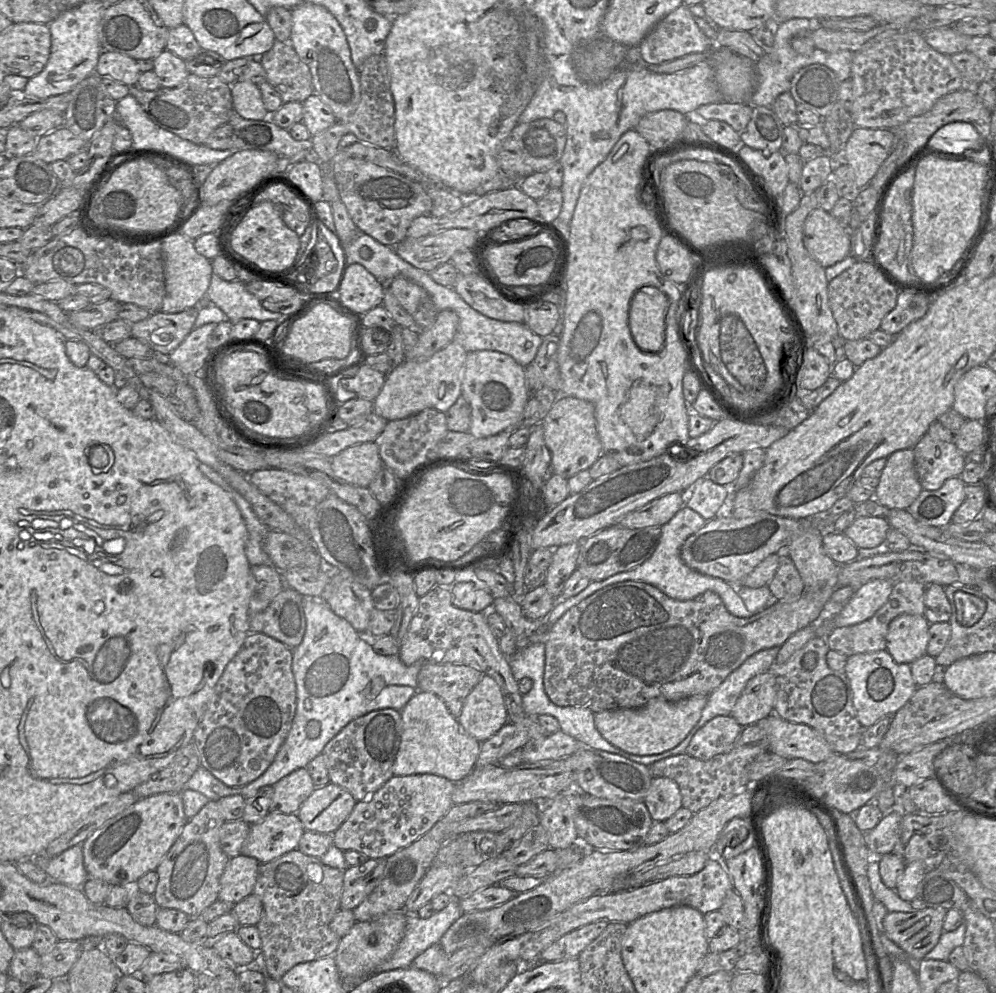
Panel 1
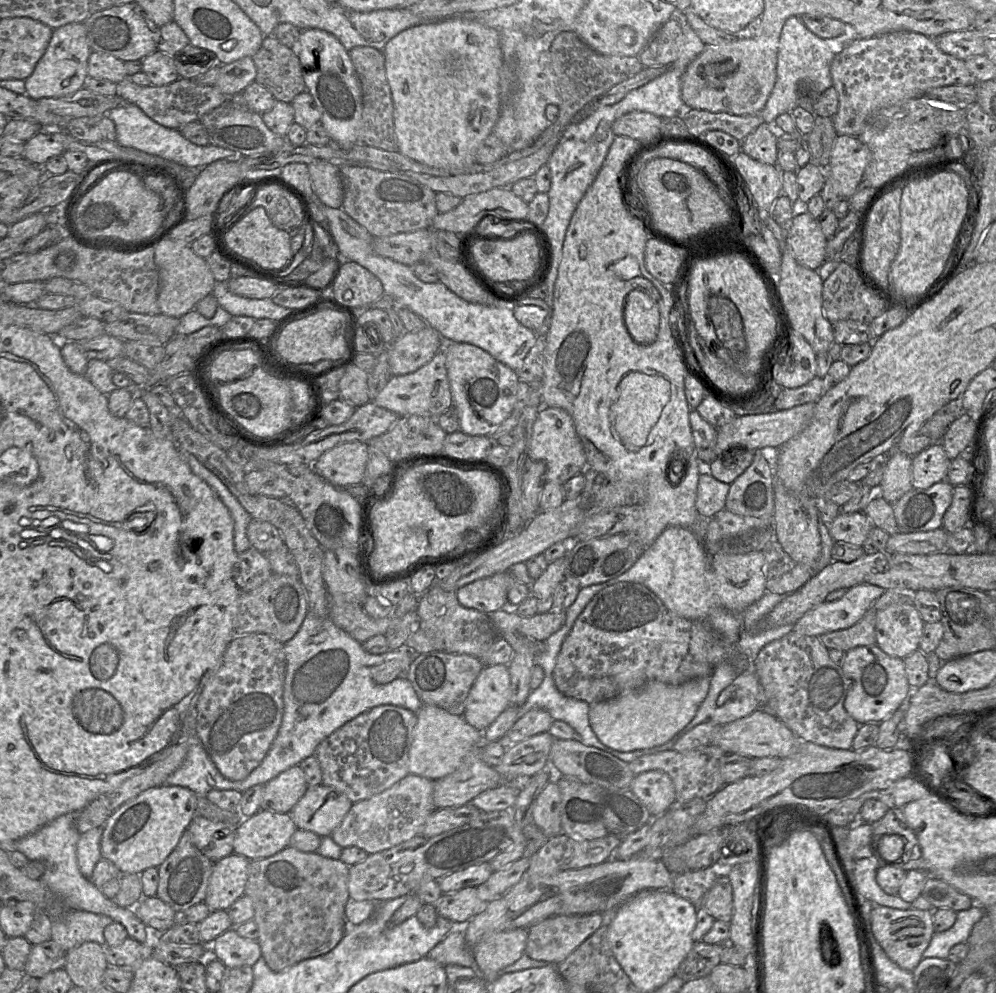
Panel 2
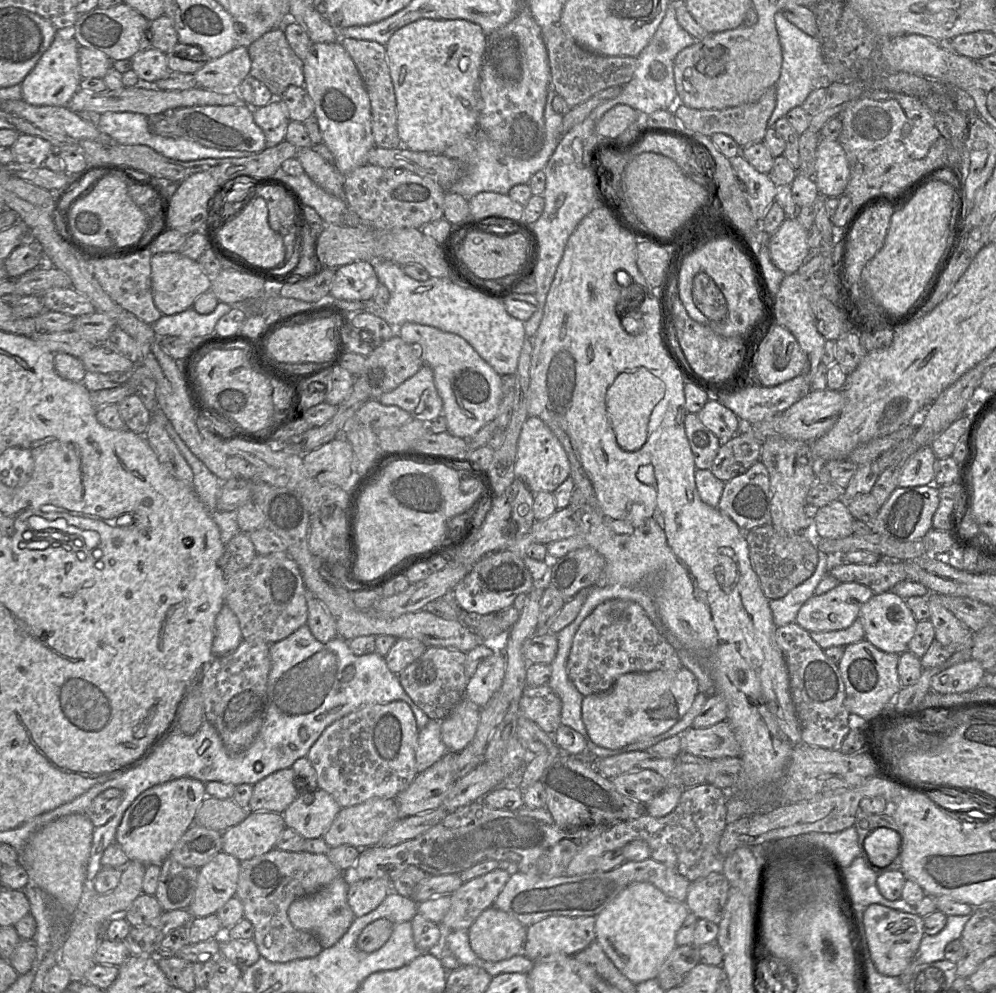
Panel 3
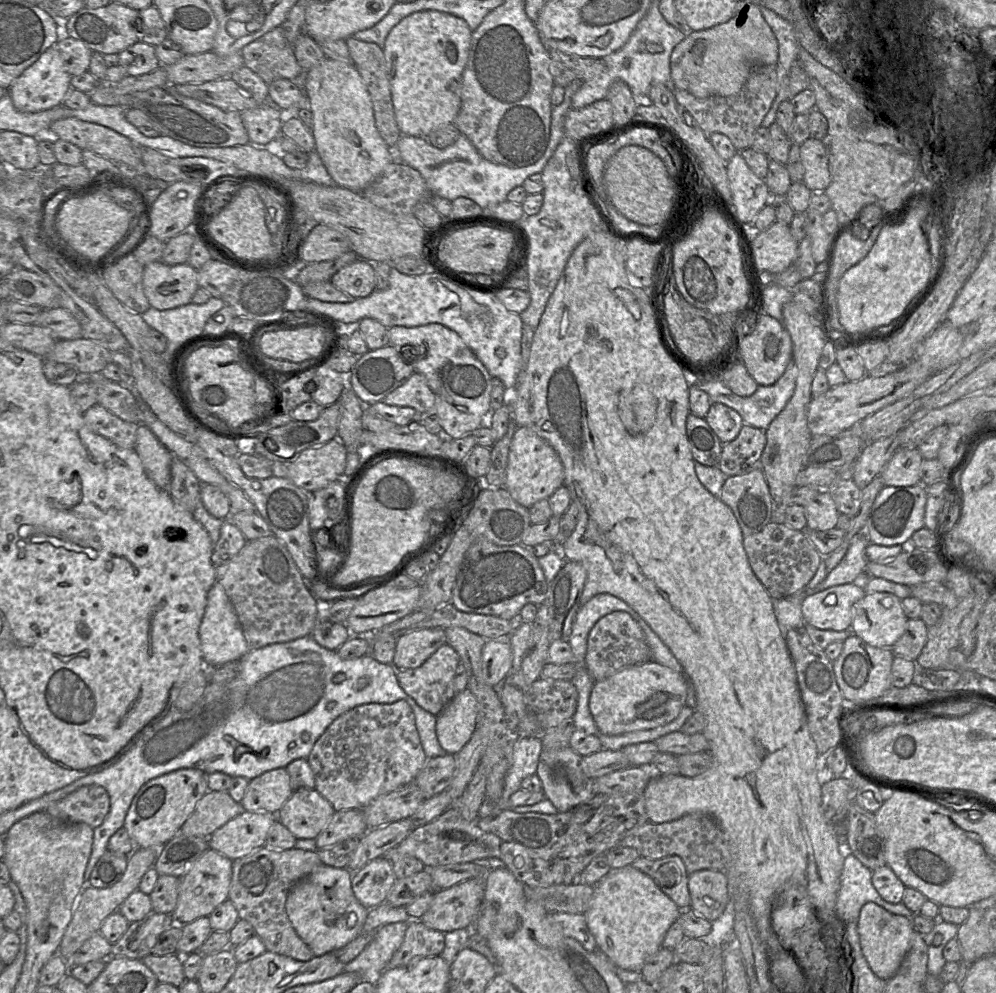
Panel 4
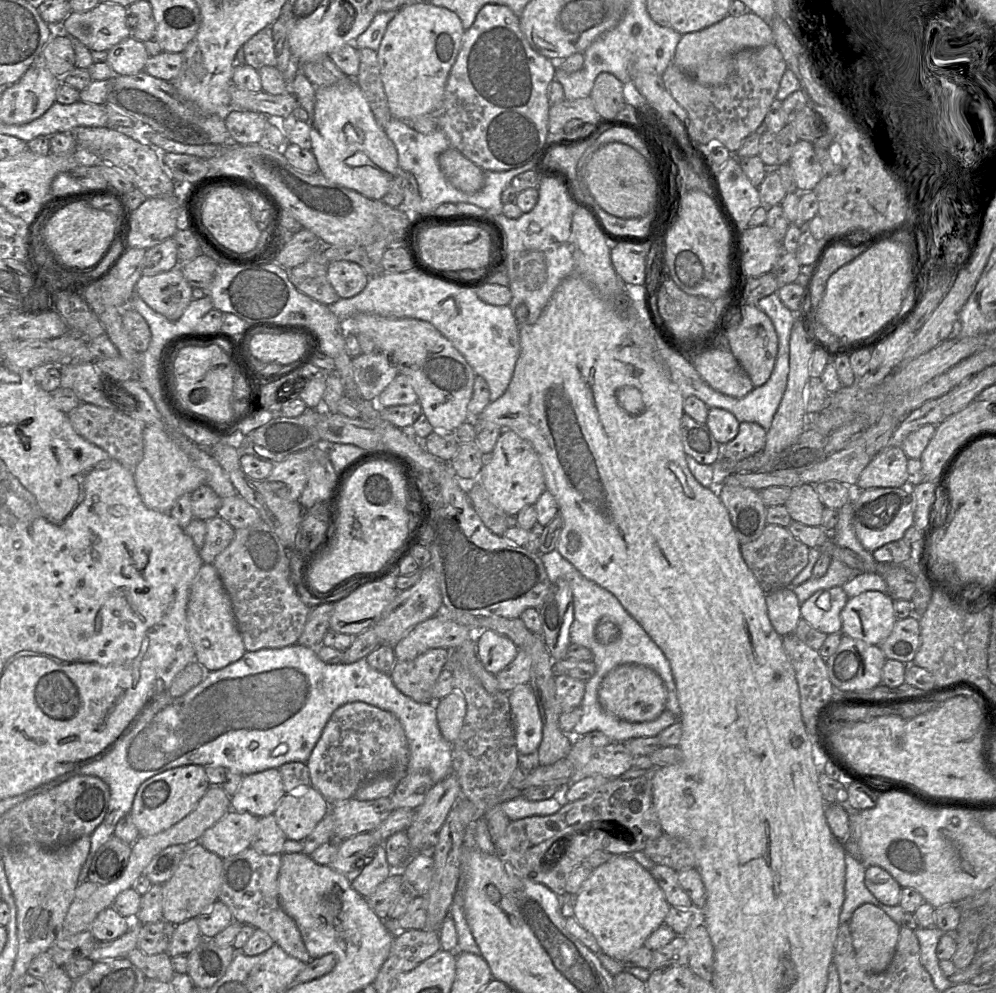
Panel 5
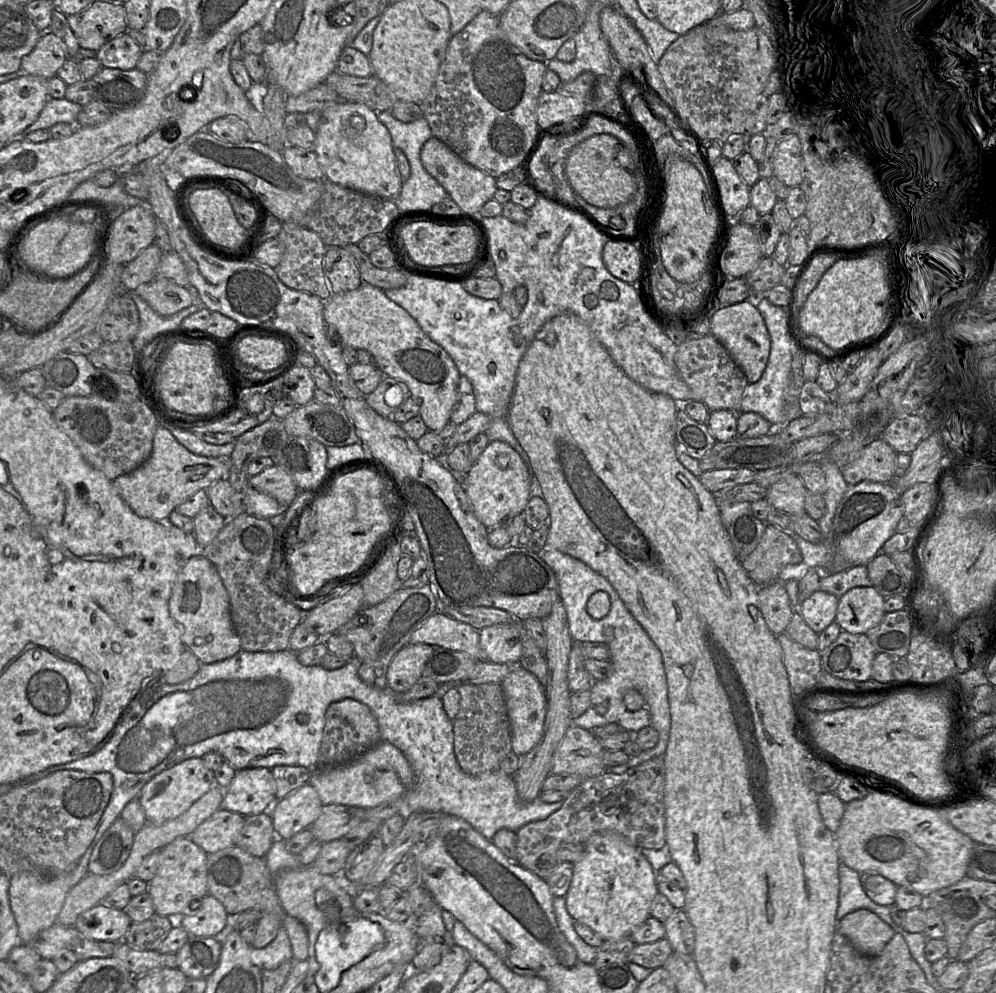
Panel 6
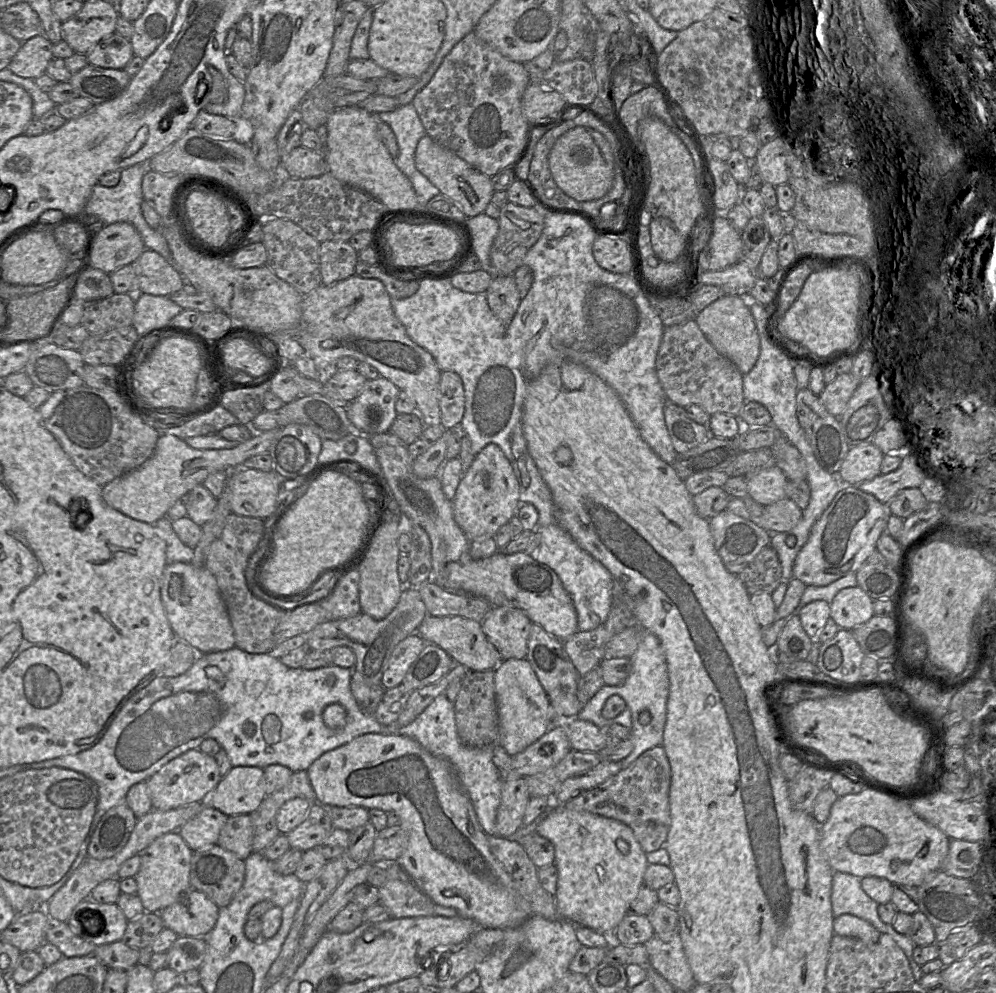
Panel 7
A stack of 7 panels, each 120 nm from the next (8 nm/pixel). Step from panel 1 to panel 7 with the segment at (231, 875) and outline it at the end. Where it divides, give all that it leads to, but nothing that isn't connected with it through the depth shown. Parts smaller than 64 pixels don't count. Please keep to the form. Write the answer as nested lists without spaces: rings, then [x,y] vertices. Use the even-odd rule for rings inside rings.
[[[177,831],[158,837],[139,854],[141,865],[134,878],[138,886],[137,895],[145,912],[159,913],[173,903],[181,901],[183,894],[194,889],[190,883],[192,855],[193,851]]]

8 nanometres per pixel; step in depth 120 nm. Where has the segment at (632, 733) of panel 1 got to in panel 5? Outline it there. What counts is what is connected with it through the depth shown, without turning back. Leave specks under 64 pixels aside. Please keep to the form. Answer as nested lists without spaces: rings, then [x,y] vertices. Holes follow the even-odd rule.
[[[622,664],[614,667],[603,678],[598,699],[606,711],[620,719],[646,722],[655,720],[665,711],[667,690],[663,680],[651,668],[640,664]]]

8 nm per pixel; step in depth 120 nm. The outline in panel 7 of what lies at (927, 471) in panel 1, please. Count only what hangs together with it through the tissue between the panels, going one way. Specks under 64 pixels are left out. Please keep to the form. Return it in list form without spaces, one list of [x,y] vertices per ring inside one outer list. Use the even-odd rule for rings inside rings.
[[[860,444],[849,447],[839,474],[846,484],[859,484],[880,475],[884,453],[874,444]]]

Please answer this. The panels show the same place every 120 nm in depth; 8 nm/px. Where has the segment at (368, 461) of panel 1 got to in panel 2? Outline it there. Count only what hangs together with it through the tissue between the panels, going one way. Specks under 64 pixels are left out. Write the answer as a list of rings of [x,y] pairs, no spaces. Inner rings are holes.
[[[353,441],[324,452],[314,463],[314,470],[338,488],[362,484],[368,461],[368,444]]]

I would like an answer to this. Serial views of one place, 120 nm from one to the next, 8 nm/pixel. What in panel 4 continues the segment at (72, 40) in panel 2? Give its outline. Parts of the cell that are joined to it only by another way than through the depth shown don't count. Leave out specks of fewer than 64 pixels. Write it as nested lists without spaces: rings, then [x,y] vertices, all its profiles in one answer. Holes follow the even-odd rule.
[[[51,46],[8,88],[14,107],[21,112],[39,112],[61,105],[71,90],[71,75],[65,71],[59,50]]]

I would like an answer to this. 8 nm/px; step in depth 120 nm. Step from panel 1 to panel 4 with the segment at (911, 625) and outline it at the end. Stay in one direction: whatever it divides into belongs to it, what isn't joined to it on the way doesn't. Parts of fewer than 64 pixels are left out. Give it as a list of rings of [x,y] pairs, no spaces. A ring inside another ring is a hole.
[[[873,592],[866,594],[852,605],[852,634],[876,648],[890,648],[899,640],[906,630],[906,617],[901,600],[892,593]]]

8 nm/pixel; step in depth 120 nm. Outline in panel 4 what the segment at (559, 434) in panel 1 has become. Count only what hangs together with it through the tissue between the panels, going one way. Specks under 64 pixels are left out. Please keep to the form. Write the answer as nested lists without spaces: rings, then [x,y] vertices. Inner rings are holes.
[[[517,426],[510,444],[504,488],[512,498],[524,507],[549,498],[564,485],[564,467],[556,450],[534,430]]]

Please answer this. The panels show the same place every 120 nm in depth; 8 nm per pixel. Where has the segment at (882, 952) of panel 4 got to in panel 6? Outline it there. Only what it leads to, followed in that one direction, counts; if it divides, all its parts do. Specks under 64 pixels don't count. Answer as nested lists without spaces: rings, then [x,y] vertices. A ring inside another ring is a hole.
[[[863,908],[848,913],[838,921],[837,931],[844,935],[858,952],[871,957],[879,955],[896,933],[878,915]]]

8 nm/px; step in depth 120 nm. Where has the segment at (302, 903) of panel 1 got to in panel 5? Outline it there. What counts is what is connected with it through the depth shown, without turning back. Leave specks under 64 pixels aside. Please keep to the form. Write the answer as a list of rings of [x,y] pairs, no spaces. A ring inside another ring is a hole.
[[[248,848],[223,859],[222,884],[218,900],[229,907],[236,922],[265,931],[288,955],[307,963],[311,956],[304,945],[297,924],[281,907],[278,898],[281,858],[281,854],[262,854]]]

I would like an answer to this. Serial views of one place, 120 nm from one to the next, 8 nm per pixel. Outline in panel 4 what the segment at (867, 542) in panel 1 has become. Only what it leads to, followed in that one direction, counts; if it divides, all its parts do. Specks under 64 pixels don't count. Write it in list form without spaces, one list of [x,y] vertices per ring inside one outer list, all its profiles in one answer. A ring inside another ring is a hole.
[[[819,490],[816,497],[805,506],[805,511],[806,527],[820,531],[835,528],[840,514],[827,490]]]

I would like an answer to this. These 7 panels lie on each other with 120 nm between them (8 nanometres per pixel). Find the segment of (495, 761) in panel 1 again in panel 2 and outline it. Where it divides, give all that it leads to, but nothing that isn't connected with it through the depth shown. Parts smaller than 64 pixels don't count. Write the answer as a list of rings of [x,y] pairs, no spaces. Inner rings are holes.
[[[532,709],[516,721],[500,741],[507,747],[535,734],[548,732],[554,720],[546,710]]]

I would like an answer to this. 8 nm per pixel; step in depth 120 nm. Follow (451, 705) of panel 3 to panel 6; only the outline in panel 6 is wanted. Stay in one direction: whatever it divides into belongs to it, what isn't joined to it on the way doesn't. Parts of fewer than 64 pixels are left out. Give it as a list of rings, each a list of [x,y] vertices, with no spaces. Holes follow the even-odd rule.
[[[407,643],[388,665],[387,687],[399,693],[408,691],[422,677],[433,649],[431,645],[425,643]]]

